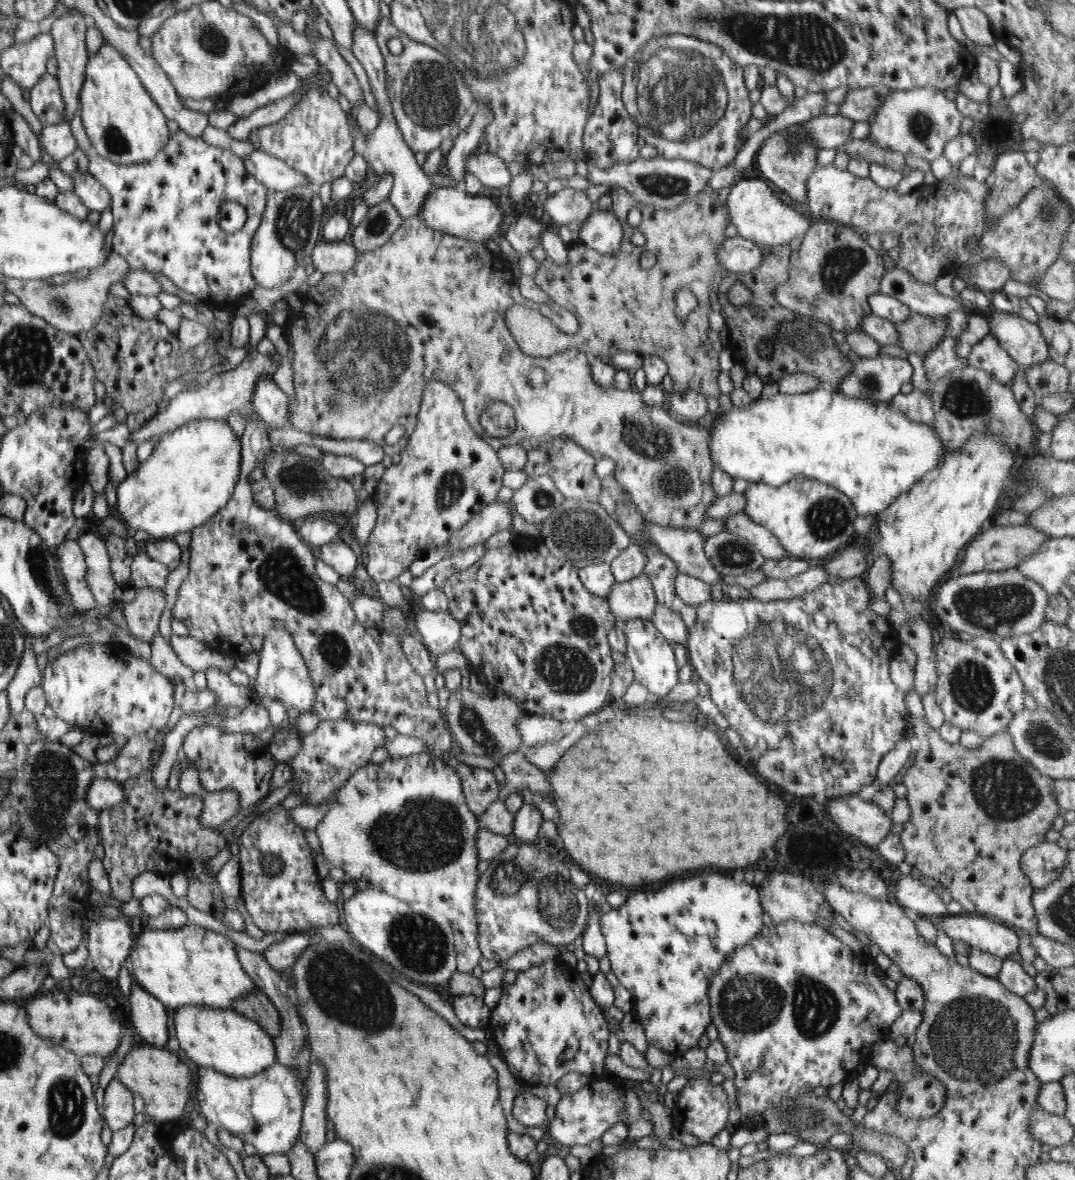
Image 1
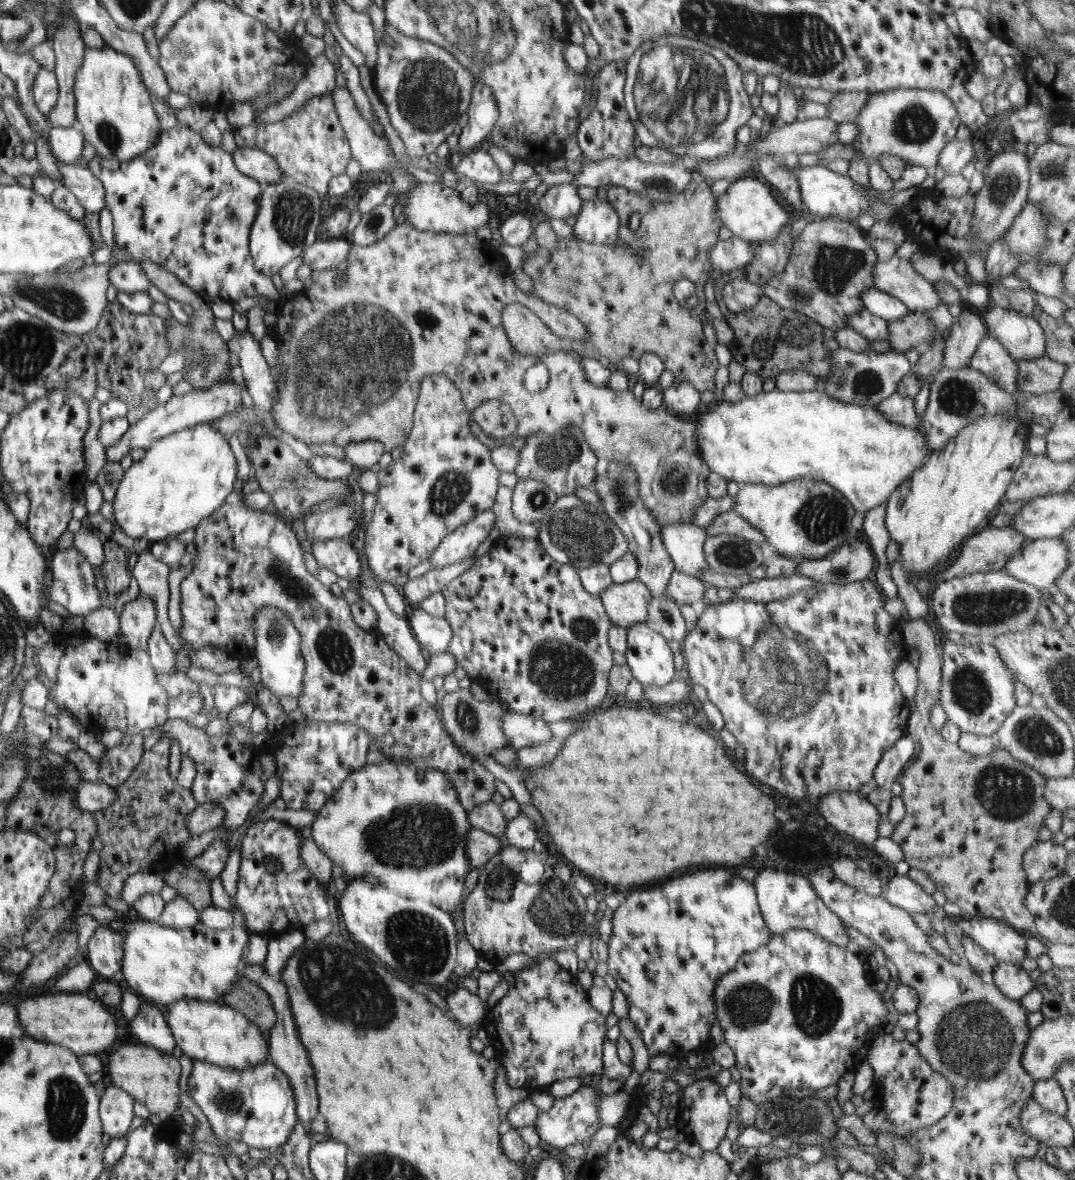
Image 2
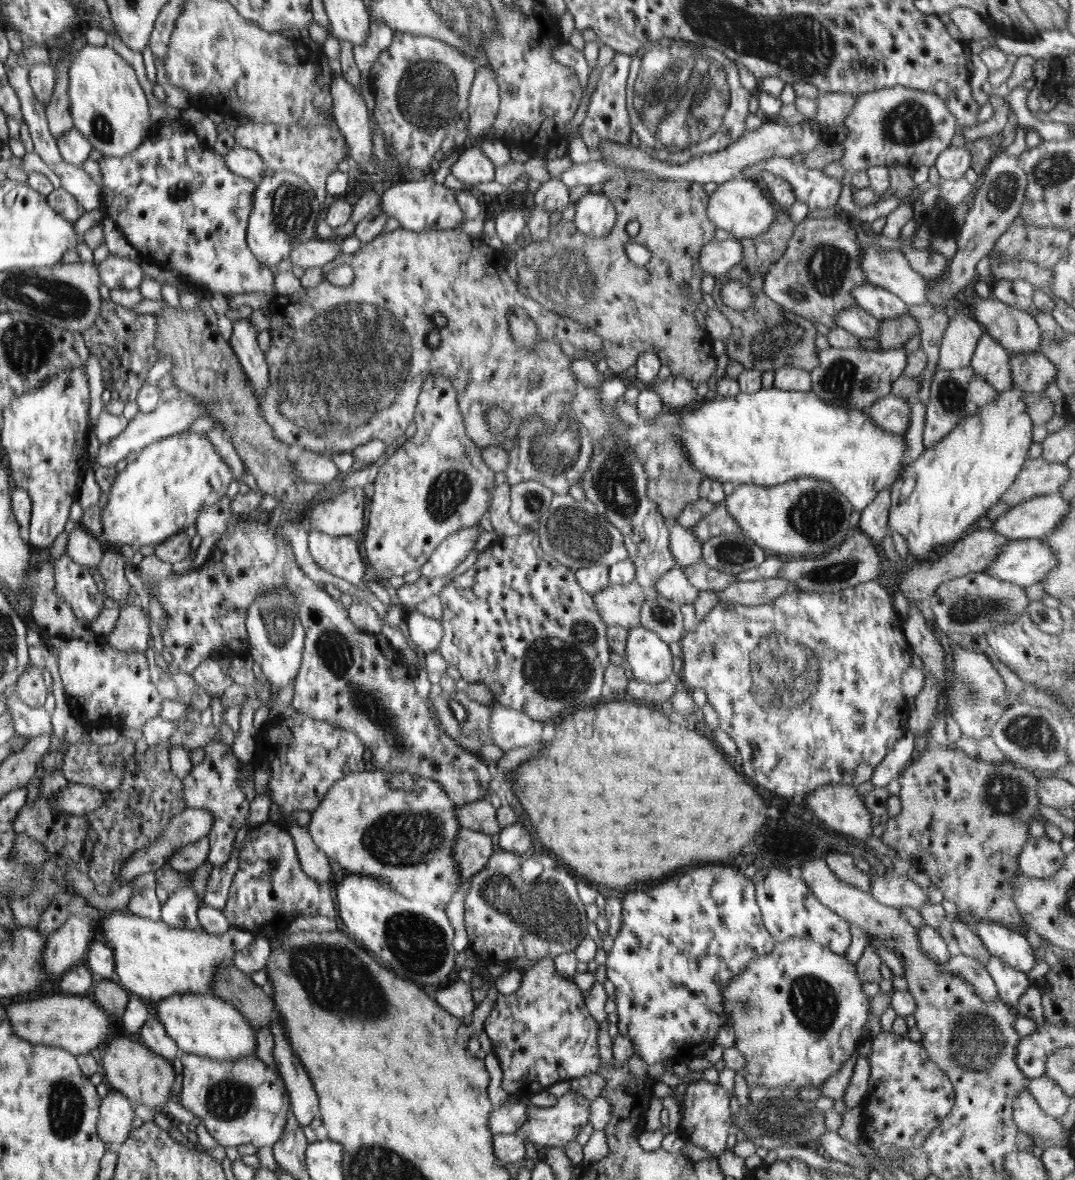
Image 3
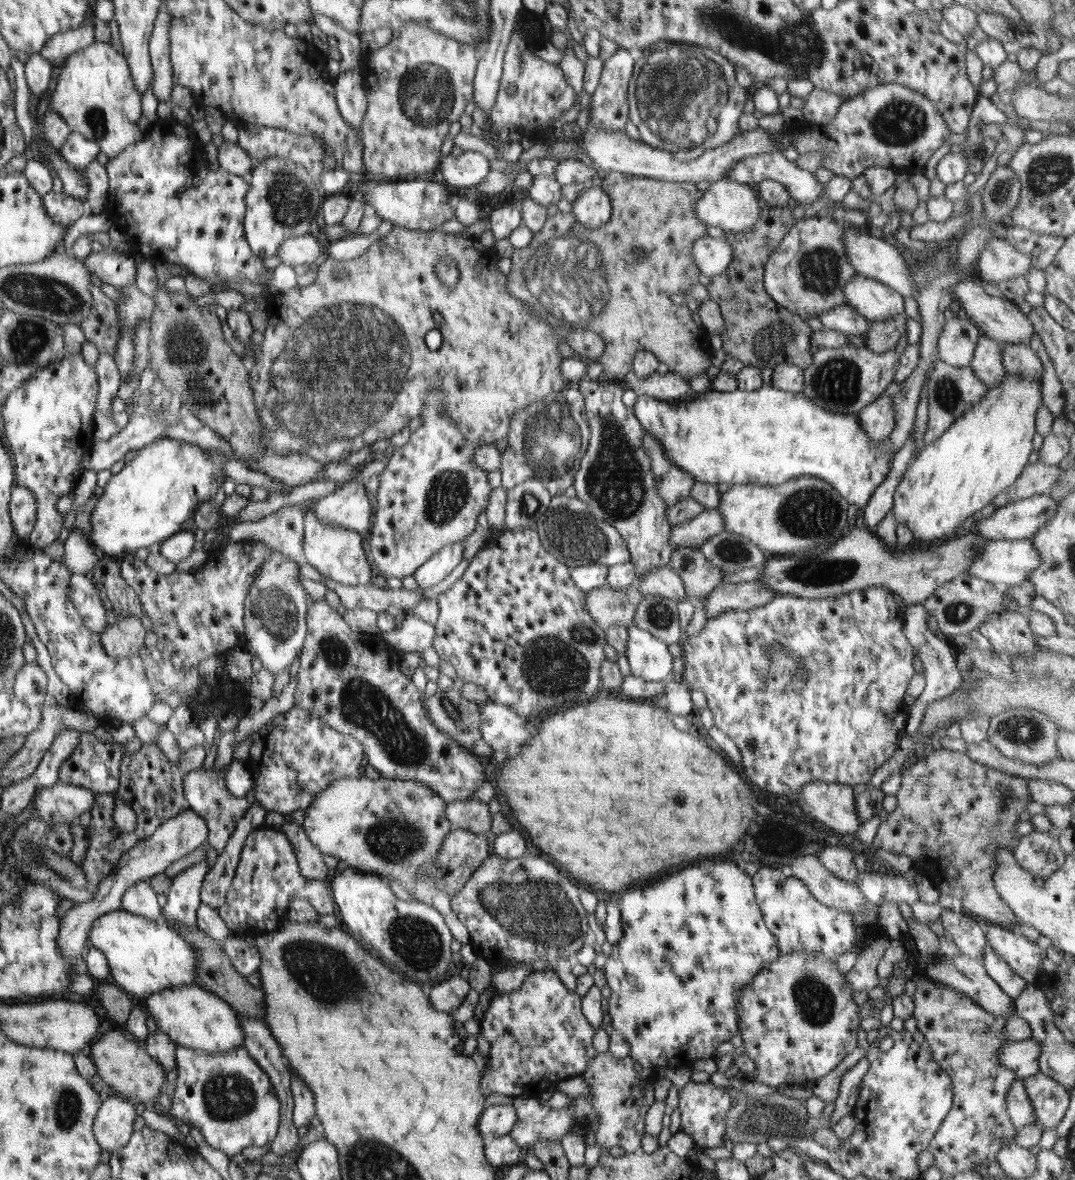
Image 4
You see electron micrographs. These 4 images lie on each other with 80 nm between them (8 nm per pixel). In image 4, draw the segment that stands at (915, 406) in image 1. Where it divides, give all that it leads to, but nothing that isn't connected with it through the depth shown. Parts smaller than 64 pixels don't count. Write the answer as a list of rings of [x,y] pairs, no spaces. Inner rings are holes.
[[[882,393],[876,400],[865,406],[857,417],[862,430],[868,434],[872,443],[886,441],[896,427],[896,409],[892,396]]]

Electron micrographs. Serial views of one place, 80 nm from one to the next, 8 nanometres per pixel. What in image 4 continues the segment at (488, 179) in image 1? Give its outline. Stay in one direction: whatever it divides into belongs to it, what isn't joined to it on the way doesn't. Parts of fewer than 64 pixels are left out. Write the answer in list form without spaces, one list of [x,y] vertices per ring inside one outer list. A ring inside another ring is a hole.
[[[468,150],[456,156],[444,156],[437,166],[436,176],[454,187],[473,187],[486,180],[490,174],[489,160],[480,152]]]

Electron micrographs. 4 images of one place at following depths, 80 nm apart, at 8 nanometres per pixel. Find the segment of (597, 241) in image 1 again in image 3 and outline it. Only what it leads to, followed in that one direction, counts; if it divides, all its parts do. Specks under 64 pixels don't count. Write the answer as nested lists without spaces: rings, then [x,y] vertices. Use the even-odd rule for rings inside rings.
[[[590,191],[575,203],[575,229],[585,238],[606,237],[616,223],[616,210],[602,192]]]

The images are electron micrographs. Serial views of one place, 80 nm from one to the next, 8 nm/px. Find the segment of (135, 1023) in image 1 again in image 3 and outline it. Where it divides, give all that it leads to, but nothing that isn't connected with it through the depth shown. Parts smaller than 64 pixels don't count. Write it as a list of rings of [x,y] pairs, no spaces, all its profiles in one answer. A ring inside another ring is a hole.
[[[150,1016],[140,1028],[140,1040],[149,1046],[151,1051],[173,1061],[178,1054],[177,1044],[174,1039],[166,1032],[164,1025],[158,1017]]]

